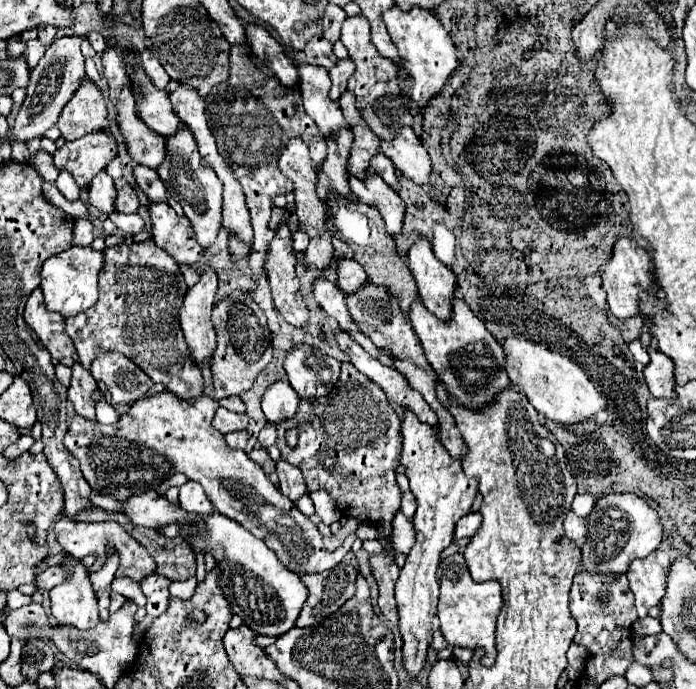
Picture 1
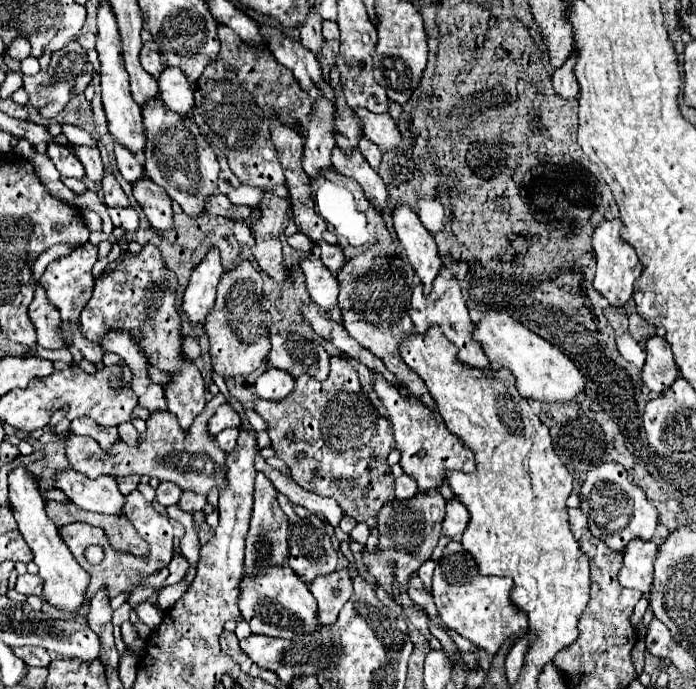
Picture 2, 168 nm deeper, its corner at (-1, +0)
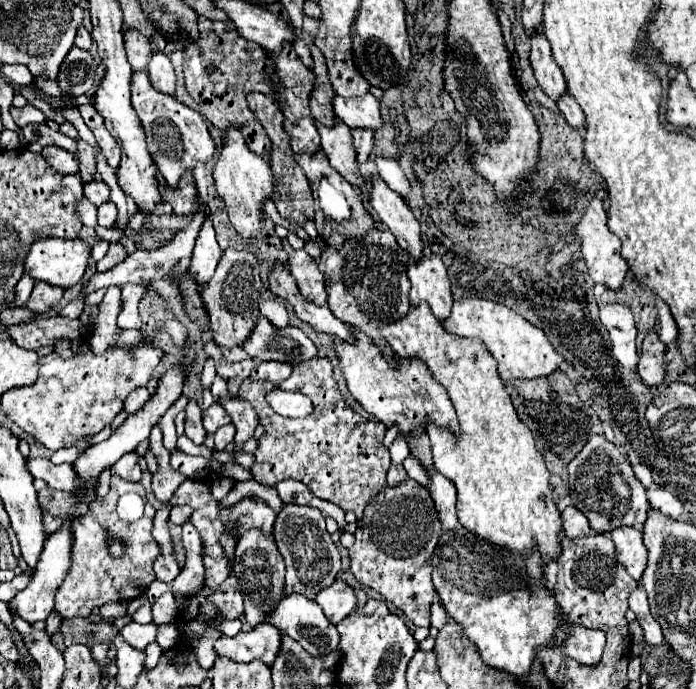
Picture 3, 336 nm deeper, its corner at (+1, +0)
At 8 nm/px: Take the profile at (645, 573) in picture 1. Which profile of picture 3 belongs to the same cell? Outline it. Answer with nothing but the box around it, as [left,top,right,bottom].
[610,527,646,581]

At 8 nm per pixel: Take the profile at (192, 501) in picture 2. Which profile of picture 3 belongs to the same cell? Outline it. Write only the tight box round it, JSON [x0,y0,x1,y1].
[168,505,192,525]

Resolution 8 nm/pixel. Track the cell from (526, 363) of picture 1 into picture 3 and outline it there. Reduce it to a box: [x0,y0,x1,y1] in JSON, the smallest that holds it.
[442,297,562,381]

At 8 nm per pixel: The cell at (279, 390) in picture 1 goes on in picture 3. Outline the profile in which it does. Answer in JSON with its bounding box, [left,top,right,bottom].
[252,361,292,385]

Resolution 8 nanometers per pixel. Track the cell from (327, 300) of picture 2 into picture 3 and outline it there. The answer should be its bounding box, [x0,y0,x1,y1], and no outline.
[284,243,326,305]

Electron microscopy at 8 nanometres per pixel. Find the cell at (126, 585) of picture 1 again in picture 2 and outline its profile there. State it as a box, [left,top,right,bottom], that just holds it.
[136,601,162,629]

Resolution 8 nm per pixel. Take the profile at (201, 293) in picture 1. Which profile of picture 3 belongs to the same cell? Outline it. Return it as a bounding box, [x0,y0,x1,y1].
[190,213,222,287]

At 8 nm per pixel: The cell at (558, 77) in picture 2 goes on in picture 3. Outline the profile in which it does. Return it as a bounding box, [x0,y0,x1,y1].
[558,93,586,131]

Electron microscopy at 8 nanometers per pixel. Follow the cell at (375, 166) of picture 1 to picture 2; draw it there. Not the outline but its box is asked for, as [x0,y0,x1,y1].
[358,139,382,169]

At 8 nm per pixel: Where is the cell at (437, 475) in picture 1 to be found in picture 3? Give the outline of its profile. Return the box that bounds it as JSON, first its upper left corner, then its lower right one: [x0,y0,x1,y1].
[332,327,458,439]

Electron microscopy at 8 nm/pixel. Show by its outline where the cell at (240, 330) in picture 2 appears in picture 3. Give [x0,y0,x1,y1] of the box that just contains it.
[200,249,262,349]

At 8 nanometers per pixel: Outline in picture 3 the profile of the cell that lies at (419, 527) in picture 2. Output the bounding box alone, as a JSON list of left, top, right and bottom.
[348,479,442,627]

